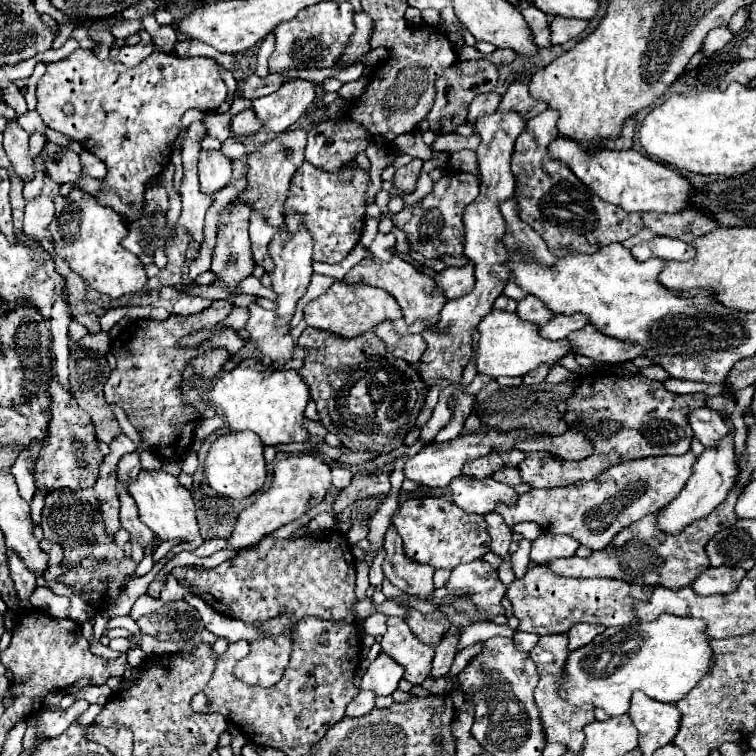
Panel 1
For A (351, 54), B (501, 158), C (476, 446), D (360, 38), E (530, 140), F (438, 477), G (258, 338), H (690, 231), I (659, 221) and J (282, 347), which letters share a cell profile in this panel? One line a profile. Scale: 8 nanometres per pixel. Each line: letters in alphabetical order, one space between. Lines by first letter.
A D
B
C F
E
G J
H I

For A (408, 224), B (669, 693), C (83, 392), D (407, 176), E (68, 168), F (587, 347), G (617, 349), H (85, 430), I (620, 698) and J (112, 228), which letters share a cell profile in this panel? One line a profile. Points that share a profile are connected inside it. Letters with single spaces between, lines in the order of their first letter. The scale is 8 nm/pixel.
A
B I
C
D
E
F G
H
J

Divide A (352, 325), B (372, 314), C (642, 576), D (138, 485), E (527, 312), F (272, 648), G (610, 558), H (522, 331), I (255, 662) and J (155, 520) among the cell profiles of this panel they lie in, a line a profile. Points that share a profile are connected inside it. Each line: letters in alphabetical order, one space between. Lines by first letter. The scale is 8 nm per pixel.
A B
C G
D J
E
F I
H

